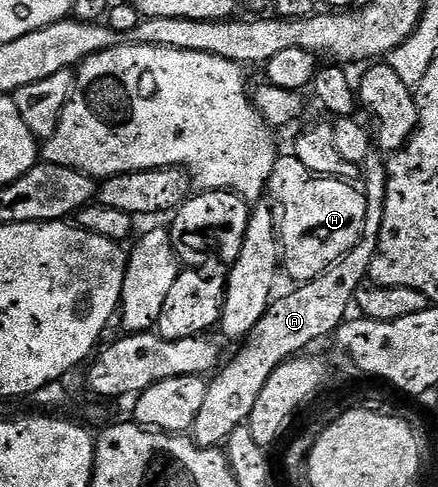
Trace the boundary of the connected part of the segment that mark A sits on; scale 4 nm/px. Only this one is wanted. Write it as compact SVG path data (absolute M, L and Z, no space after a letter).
M372 150L364 165L364 191L366 213L362 237L324 274L316 279L301 283L298 288L271 301L263 318L243 341L236 356L215 373L207 383L204 403L196 416L190 434L201 448L215 448L225 443L232 430L241 427L251 416L252 407L260 396L260 391L279 365L303 353L312 342L331 337L351 311L355 292L369 275L372 254L380 238L380 226L384 222L384 202L386 201L386 160L383 153Z

